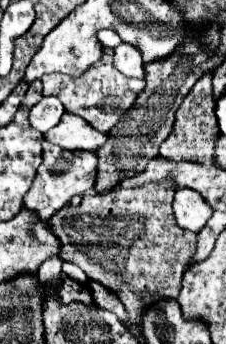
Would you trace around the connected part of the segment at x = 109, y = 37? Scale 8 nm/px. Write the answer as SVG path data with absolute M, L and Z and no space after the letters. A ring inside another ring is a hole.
M103 29L103 31L99 31L97 37L99 37L101 43L105 43L105 47L115 47L117 43L121 43L121 37L117 37L117 33L111 31L111 29Z

